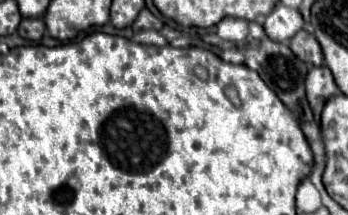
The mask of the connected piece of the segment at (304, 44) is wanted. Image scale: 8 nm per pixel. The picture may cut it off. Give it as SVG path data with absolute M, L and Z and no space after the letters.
M298 31L290 39L288 45L294 51L294 55L298 55L298 59L302 59L308 67L320 67L324 63L324 55L322 55L320 43L316 41L316 37L312 33Z

